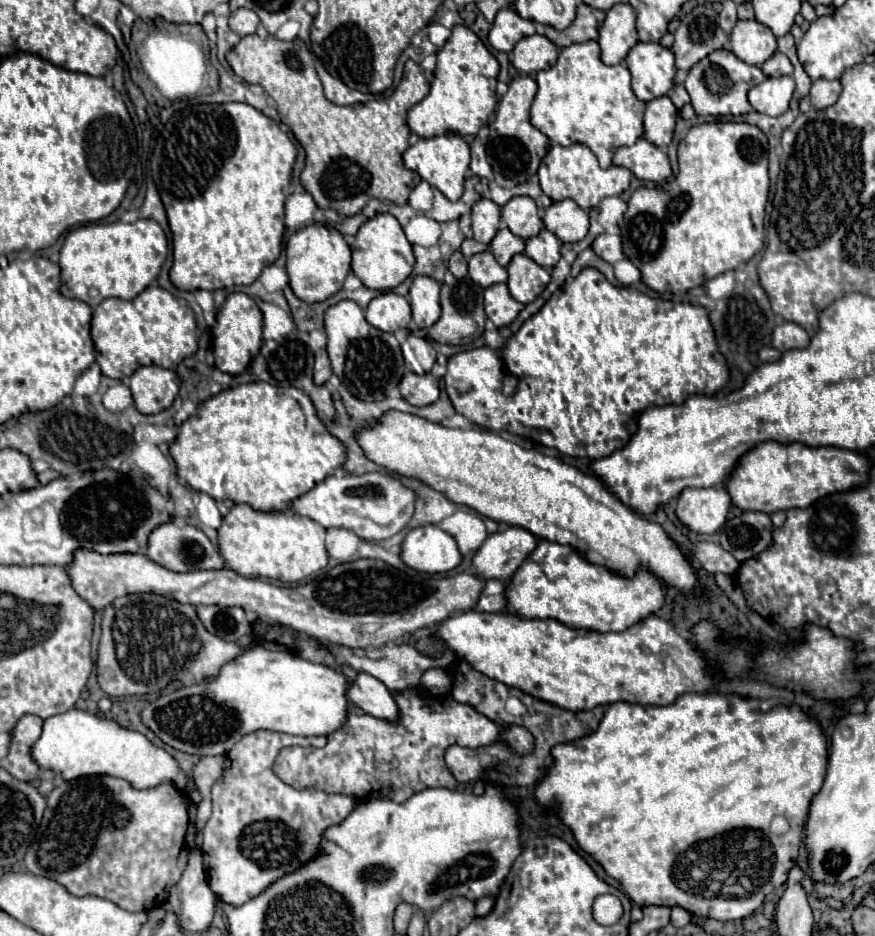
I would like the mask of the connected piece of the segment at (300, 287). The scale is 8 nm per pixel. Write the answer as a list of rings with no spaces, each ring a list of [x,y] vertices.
[[[314,223],[294,231],[286,243],[286,271],[294,295],[306,303],[318,303],[342,289],[350,273],[350,247],[344,237],[328,223]]]

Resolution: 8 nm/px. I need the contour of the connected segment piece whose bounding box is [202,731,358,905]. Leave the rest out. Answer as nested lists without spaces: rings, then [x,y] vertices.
[[[274,731],[244,735],[226,757],[224,777],[212,787],[212,817],[202,835],[204,873],[216,897],[242,905],[260,895],[272,881],[310,861],[326,827],[340,823],[358,803],[354,797],[328,795],[318,789],[294,789],[274,775],[272,765],[282,747],[324,747],[326,737],[298,737]]]

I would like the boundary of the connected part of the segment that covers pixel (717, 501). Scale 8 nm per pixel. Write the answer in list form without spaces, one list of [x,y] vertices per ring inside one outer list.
[[[724,487],[684,489],[676,503],[676,515],[694,533],[716,533],[726,523],[730,507]]]

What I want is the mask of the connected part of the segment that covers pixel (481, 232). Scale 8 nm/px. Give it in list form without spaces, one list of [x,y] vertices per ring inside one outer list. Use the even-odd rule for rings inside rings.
[[[480,199],[472,205],[472,233],[480,243],[490,243],[500,229],[500,207],[490,199]]]

